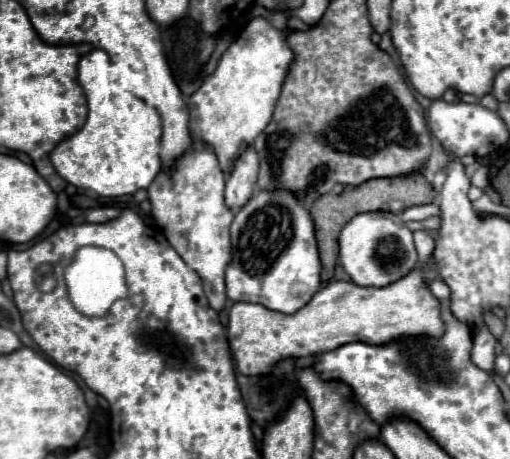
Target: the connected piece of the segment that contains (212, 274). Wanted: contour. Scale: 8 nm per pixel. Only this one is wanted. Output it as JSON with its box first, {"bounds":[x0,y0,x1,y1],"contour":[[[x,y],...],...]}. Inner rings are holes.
{"bounds":[147,140,233,312],"contour":[[[193,140],[191,148],[183,152],[169,170],[159,172],[147,190],[157,226],[163,228],[165,238],[177,250],[183,262],[201,276],[205,296],[215,312],[221,312],[225,308],[225,270],[231,262],[229,226],[233,222],[233,212],[225,204],[223,190],[225,174],[217,162],[213,148],[197,140]]]}

